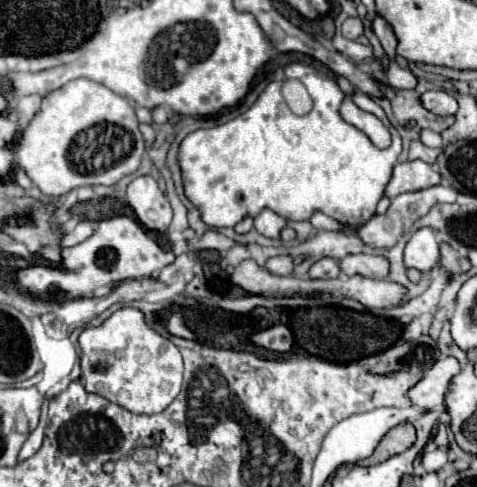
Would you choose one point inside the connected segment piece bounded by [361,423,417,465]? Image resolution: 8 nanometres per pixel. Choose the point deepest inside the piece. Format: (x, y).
(399, 439)

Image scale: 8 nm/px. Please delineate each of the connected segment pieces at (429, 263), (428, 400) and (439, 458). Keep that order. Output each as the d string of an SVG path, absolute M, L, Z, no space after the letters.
M429 227L413 231L405 245L405 265L415 267L419 271L431 271L437 259L439 259L439 243L435 239L435 231Z
M441 357L431 369L425 371L425 377L409 391L409 399L415 407L433 409L443 403L451 379L459 373L459 361L455 357Z
M429 441L429 445L423 451L423 467L427 471L439 471L445 463L447 463L447 453L439 449L433 441Z

